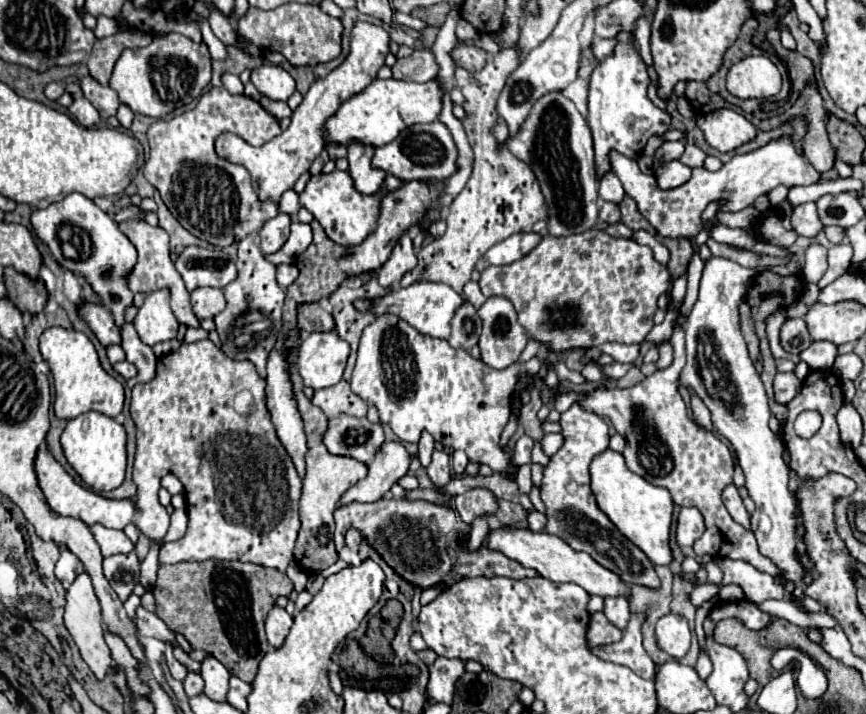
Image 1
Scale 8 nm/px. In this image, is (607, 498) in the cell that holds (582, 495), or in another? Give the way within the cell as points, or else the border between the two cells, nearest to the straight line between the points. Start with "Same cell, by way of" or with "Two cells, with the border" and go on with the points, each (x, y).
Two cells, with the border (609, 448), (601, 455), (598, 455), (590, 465), (591, 488), (598, 507), (616, 525), (618, 531), (636, 545)

